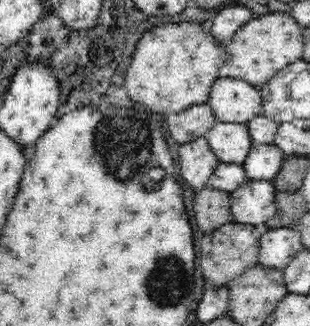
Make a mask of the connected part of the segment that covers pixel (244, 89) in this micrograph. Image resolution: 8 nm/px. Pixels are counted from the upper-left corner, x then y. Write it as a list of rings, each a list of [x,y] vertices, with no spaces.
[[[219,77],[210,90],[207,103],[212,107],[215,120],[220,122],[248,123],[250,119],[263,115],[263,100],[259,86],[244,82],[244,80],[234,80],[234,78]]]

